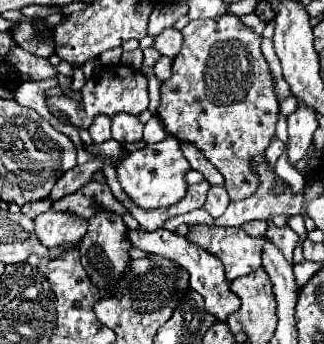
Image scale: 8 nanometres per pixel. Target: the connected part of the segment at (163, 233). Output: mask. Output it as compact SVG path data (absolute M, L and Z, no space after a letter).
M163 227L151 231L151 233L143 231L143 229L127 231L127 235L129 235L133 247L139 247L139 249L149 251L149 253L159 255L159 257L167 257L167 259L179 263L181 267L185 267L189 271L189 275L191 275L191 287L203 295L205 309L213 317L217 317L219 321L225 321L229 313L235 313L239 309L241 303L239 303L237 295L231 291L229 281L227 281L225 271L223 271L223 263L221 263L221 259L217 255L213 255L213 253L209 253L209 251L205 251L205 249L193 245L193 243L189 243L187 237L181 237L181 235L177 235L173 231L167 231Z

